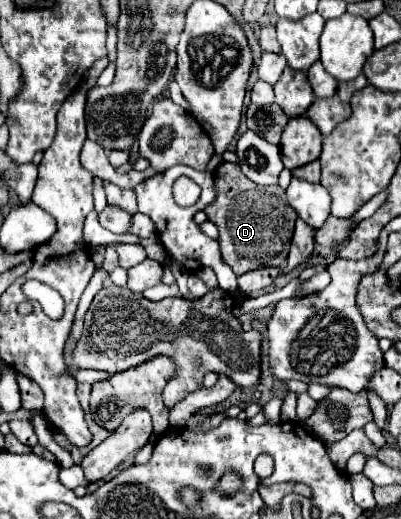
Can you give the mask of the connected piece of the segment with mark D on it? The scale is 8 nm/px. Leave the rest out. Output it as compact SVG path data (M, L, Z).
M222 162L216 168L214 182L216 182L216 200L208 204L204 212L208 220L218 226L220 250L226 264L230 264L236 274L264 266L284 268L290 252L296 212L294 208L290 208L280 184L258 186L246 176L242 176L240 166L232 162Z

